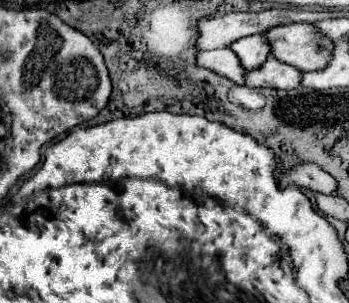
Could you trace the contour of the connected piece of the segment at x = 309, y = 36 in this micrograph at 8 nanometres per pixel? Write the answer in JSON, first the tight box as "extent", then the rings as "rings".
{"extent":[265,23,333,71],"rings":[[[291,23],[283,25],[279,29],[271,29],[271,33],[265,33],[267,41],[271,41],[271,55],[279,61],[285,61],[289,65],[295,65],[305,71],[321,71],[331,63],[331,51],[333,41],[319,33],[319,29],[311,23]]]}

